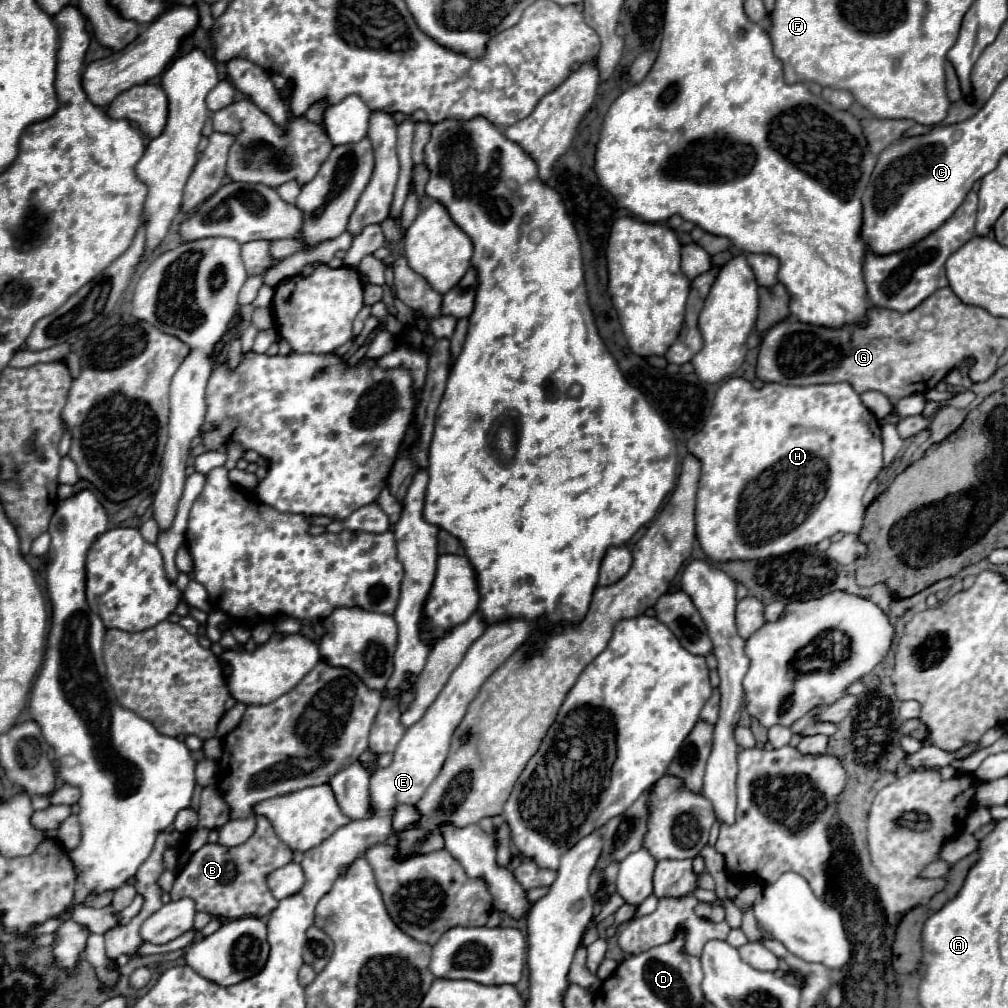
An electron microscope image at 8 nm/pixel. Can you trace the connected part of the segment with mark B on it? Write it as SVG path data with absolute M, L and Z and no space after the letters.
M257 816L257 830L247 842L233 848L225 848L221 844L203 844L197 852L193 852L187 866L177 874L169 894L171 900L191 898L197 912L207 912L211 916L225 916L229 920L243 916L263 918L277 906L277 900L267 888L265 880L273 870L289 864L291 858L291 848L277 838L271 822L263 816Z

